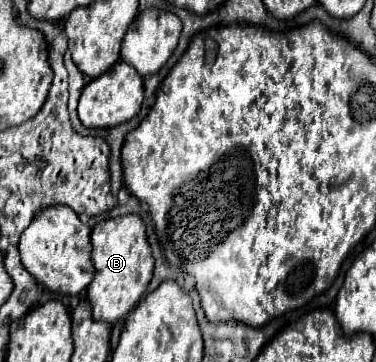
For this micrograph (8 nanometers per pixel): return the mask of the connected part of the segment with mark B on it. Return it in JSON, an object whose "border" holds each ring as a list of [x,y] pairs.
{"border":[[[135,214],[103,220],[93,226],[91,244],[95,276],[87,288],[87,298],[93,306],[93,318],[113,324],[139,304],[153,276],[153,256],[145,234],[145,224]]]}

